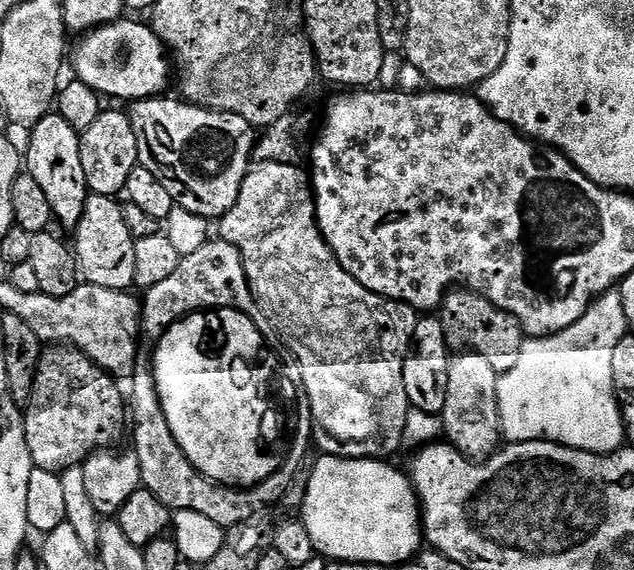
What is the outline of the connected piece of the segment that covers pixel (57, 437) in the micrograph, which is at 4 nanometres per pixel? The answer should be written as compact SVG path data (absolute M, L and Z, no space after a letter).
M51 347L39 360L39 370L33 383L33 395L27 400L23 413L26 446L29 447L32 466L36 469L62 474L65 470L80 466L93 451L110 449L116 443L119 432L129 417L125 393L118 389L116 378L95 365L79 349Z

